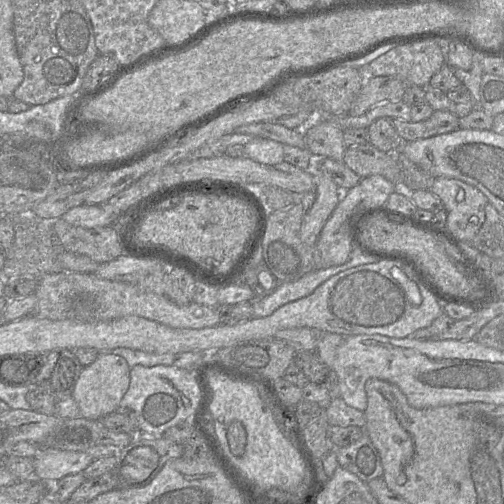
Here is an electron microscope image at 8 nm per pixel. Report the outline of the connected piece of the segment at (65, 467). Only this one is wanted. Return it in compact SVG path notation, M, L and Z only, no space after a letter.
M39 448L34 457L35 479L50 484L83 471L94 459L86 452Z

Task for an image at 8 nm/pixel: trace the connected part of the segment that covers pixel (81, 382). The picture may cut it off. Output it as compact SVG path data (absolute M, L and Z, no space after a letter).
M99 352L93 363L83 367L72 392L72 397L79 407L80 416L96 421L117 411L129 383L130 367L126 360L119 355Z

